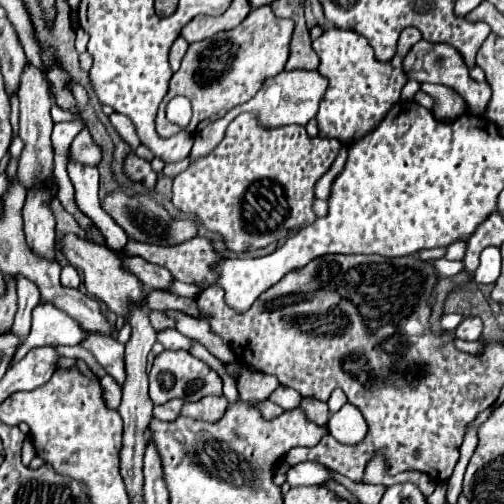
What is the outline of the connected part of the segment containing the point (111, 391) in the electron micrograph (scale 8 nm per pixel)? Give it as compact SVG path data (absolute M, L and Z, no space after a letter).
M103 376L100 379L101 388L103 388L103 398L105 398L106 405L111 410L119 408L119 400L121 400L121 388L119 384L111 378L111 376Z

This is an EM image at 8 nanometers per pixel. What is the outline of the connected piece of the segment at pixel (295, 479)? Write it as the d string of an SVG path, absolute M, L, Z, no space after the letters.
M301 462L287 472L287 482L291 486L323 486L329 480L329 470L317 462Z

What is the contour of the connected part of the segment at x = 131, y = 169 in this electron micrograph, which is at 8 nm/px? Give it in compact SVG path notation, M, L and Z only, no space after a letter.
M135 154L125 160L125 172L127 172L133 180L143 182L147 188L153 188L153 186L155 186L157 174L153 172L151 164L149 164L147 160L143 160L143 158L137 158Z

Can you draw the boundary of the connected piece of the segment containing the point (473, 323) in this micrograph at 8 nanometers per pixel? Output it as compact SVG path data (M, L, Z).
M465 318L457 328L455 328L455 336L459 340L469 340L469 342L477 342L481 340L481 332L483 332L483 322L479 318Z

